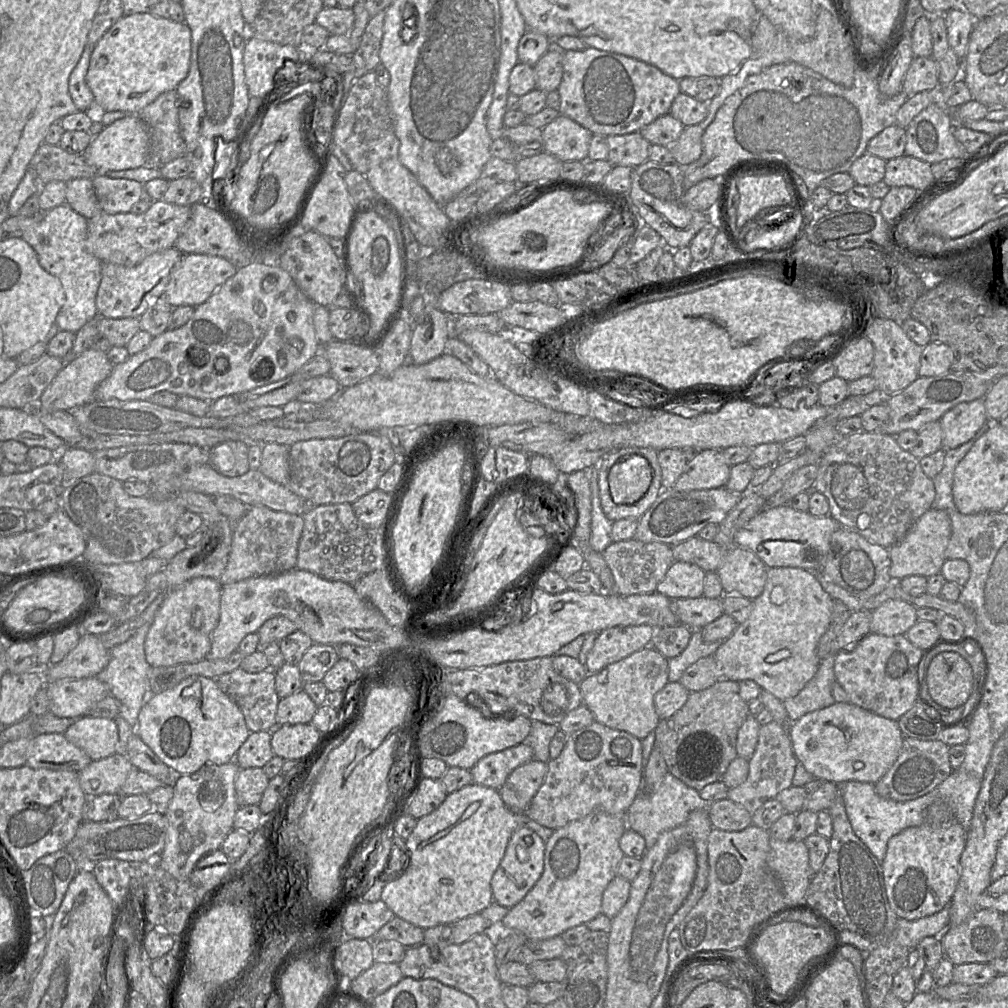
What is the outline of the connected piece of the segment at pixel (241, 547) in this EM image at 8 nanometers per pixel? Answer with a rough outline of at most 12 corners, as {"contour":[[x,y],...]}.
{"contour":[[248,507],[224,586],[295,569],[302,515]]}

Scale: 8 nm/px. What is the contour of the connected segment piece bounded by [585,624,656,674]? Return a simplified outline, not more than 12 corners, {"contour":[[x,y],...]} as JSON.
{"contour":[[650,625],[598,634],[586,658],[597,673],[651,645]]}

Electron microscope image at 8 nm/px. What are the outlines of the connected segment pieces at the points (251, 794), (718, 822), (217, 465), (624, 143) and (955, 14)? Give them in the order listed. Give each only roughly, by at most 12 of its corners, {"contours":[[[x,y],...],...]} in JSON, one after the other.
{"contours":[[[263,768],[240,769],[239,807],[259,805],[269,781]],[[729,799],[711,803],[713,828],[742,831],[752,815]],[[224,441],[209,449],[208,465],[226,477],[247,473],[248,446]],[[640,132],[607,136],[612,166],[635,168],[649,158]],[[960,5],[944,14],[948,44],[965,57],[975,18]]]}

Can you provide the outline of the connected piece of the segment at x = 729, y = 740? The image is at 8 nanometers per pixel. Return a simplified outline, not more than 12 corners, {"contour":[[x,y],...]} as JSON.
{"contour":[[738,681],[690,692],[654,730],[668,773],[699,792],[738,757]]}

